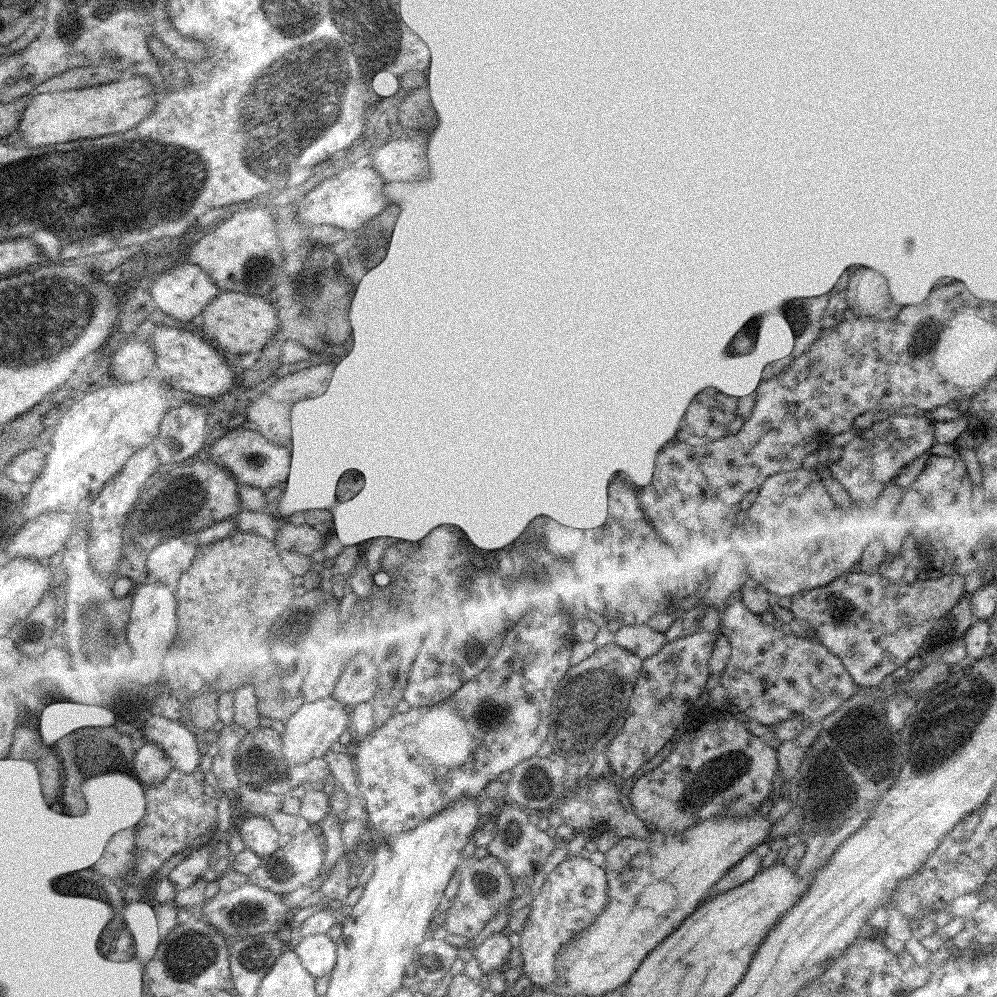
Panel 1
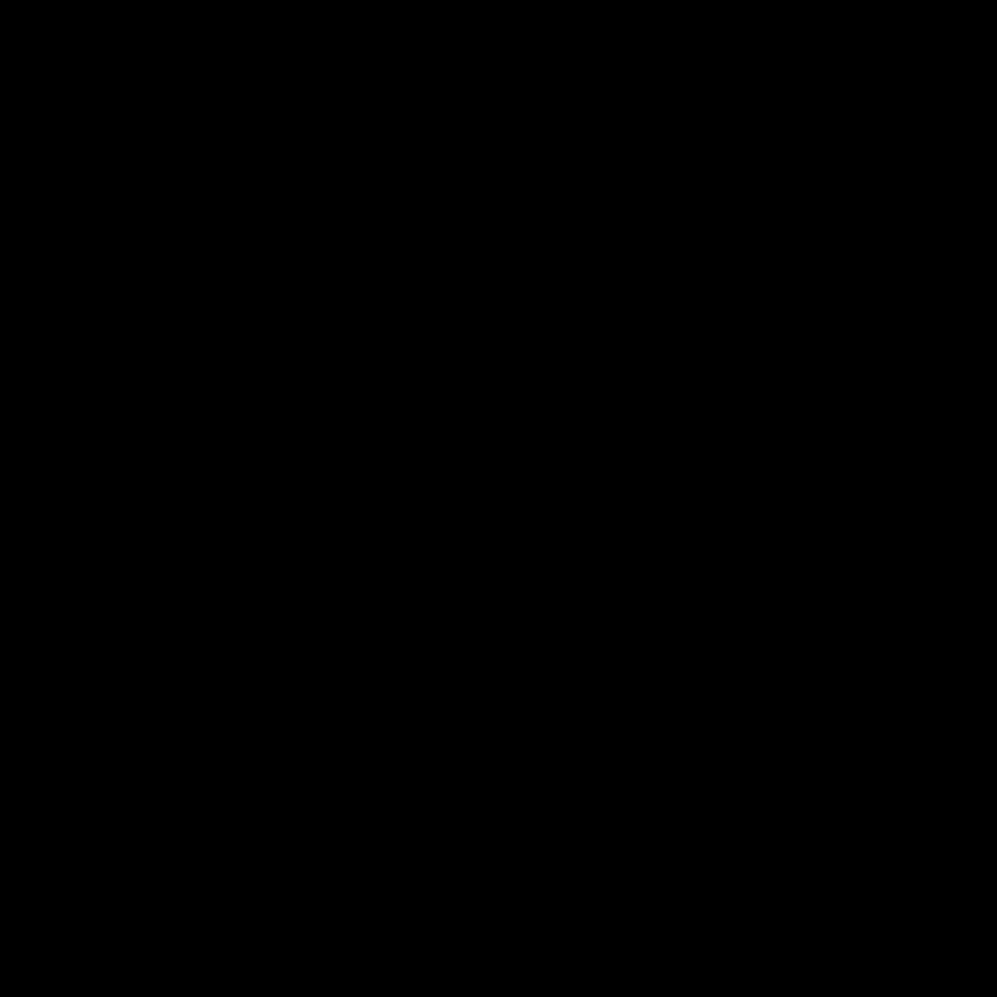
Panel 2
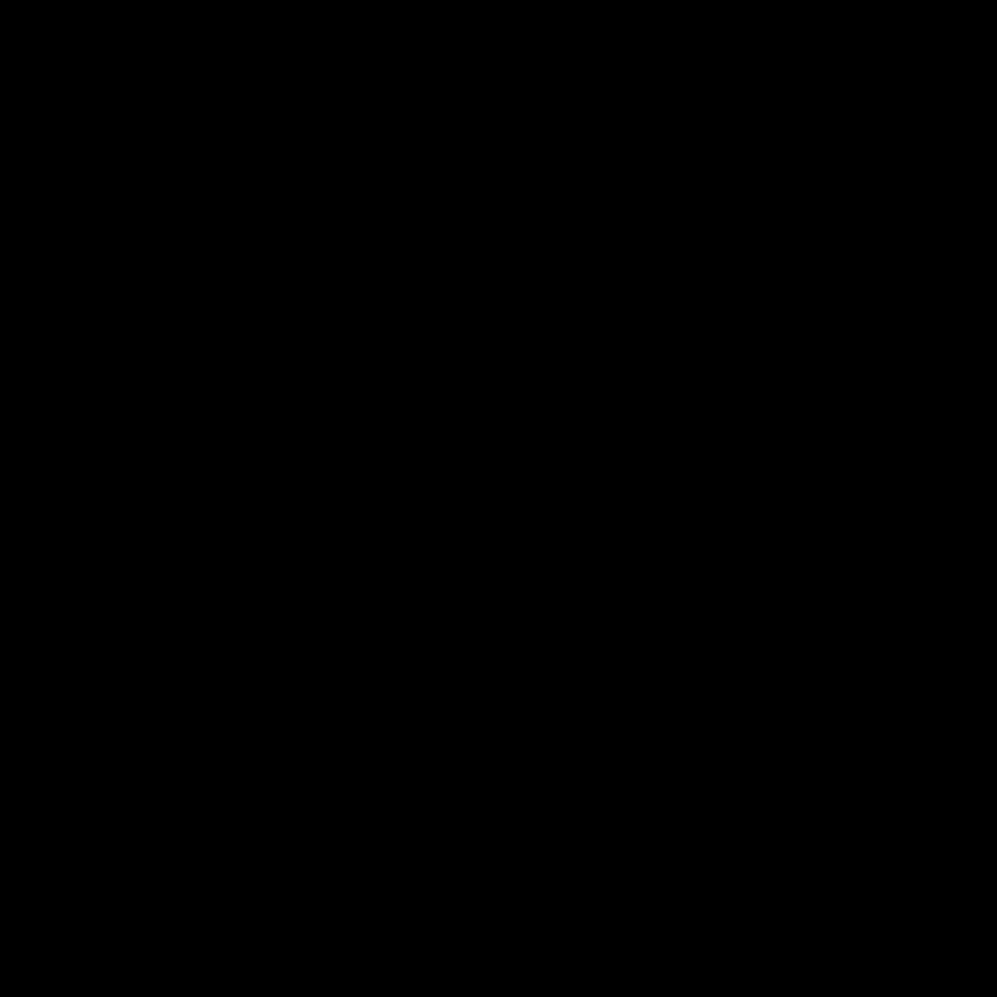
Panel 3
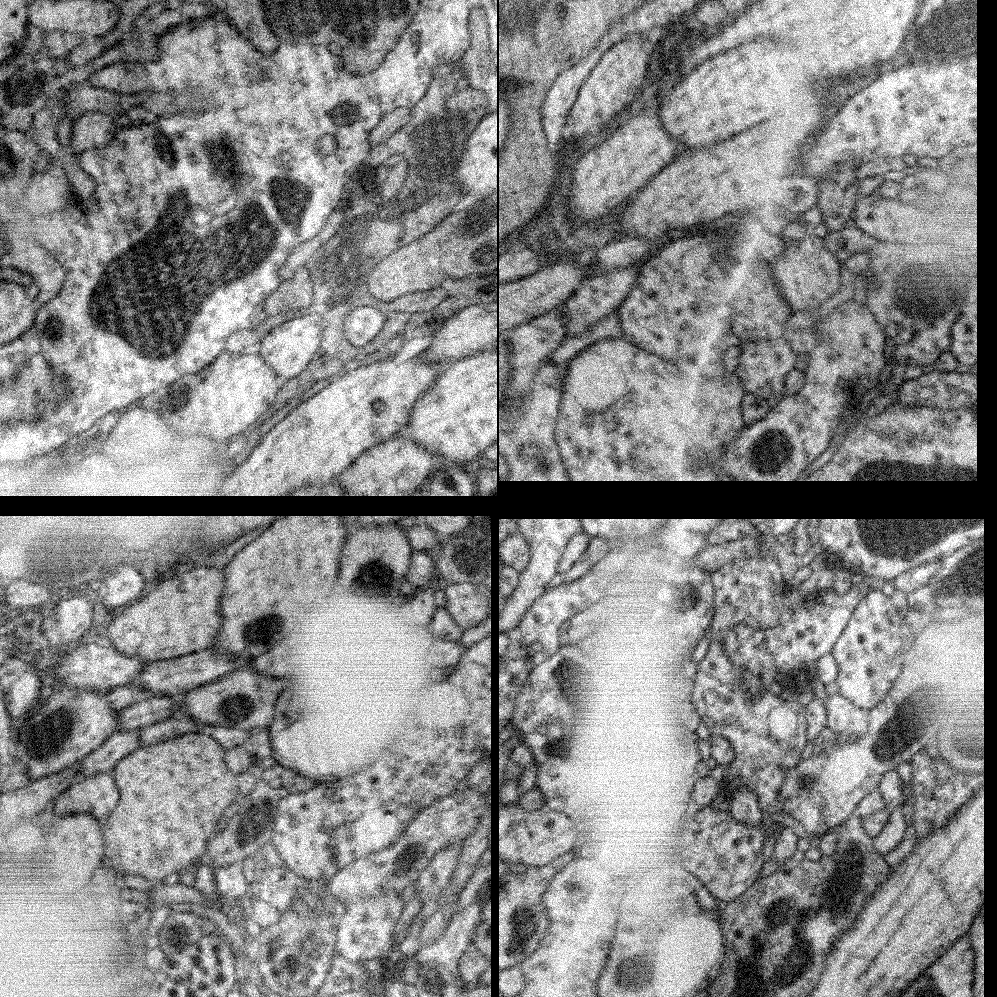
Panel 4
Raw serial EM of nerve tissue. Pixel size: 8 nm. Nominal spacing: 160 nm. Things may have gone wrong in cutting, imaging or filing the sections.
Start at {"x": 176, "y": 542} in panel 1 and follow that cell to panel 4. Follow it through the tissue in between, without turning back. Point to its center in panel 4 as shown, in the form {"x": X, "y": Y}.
{"x": 96, "y": 795}

